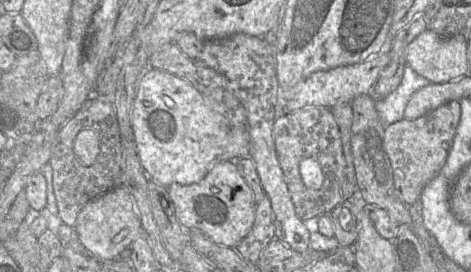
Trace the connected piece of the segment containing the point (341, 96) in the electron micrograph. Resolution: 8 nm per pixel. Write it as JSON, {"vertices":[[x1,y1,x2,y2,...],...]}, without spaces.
{"vertices":[[380,52,360,63,317,71,297,83,289,90,278,88,275,105,276,118,305,106,322,106,330,109,340,131,343,154,346,160,346,175,350,182,356,182,353,157,350,146,350,128,352,122,351,102,361,94,369,94,382,70,389,63,388,52]]}

